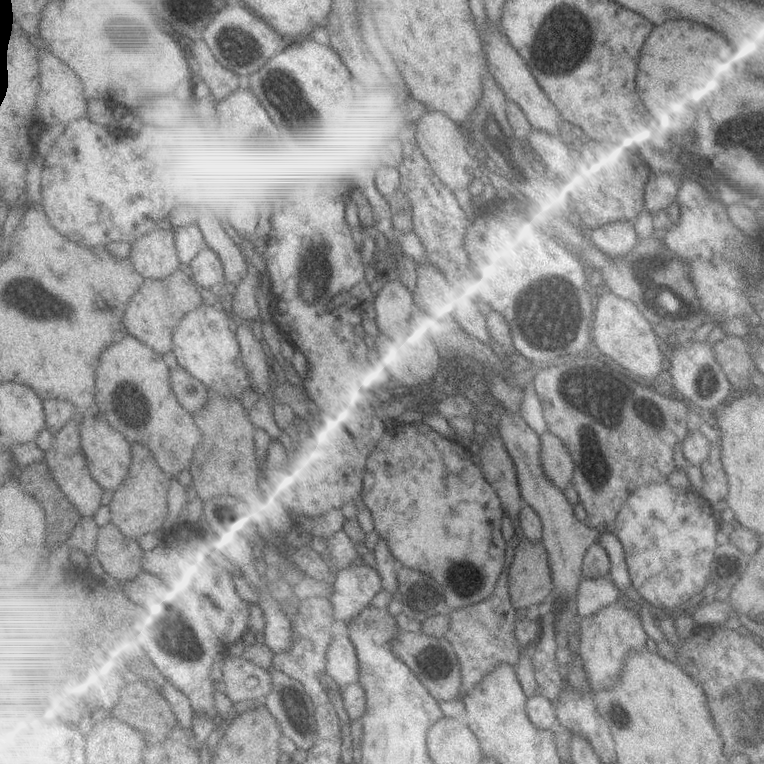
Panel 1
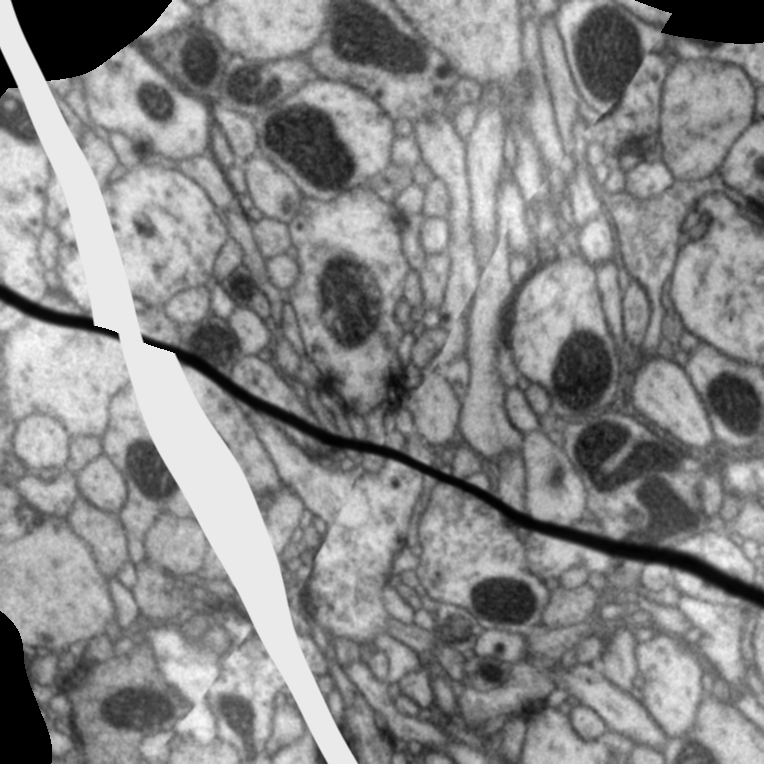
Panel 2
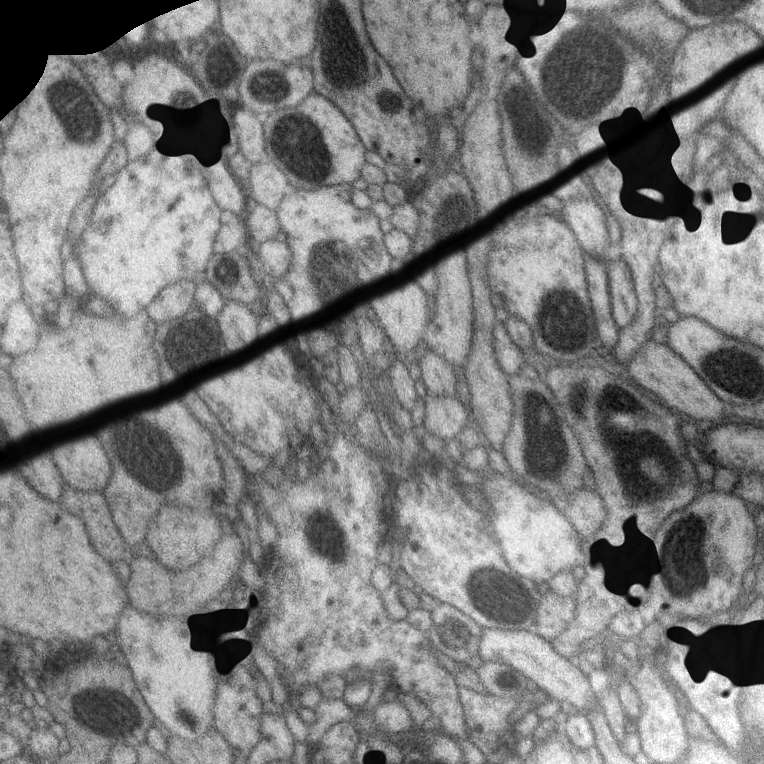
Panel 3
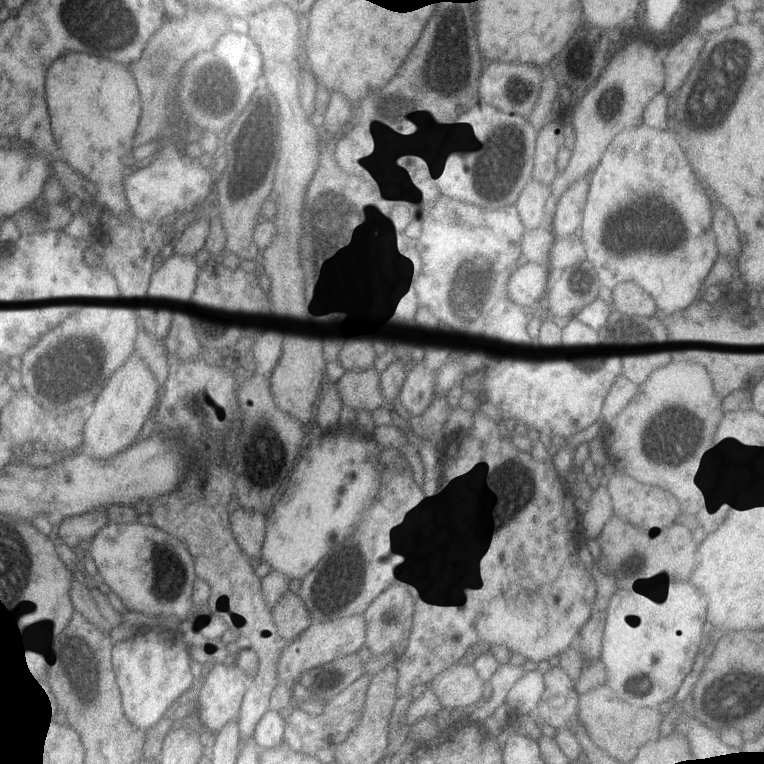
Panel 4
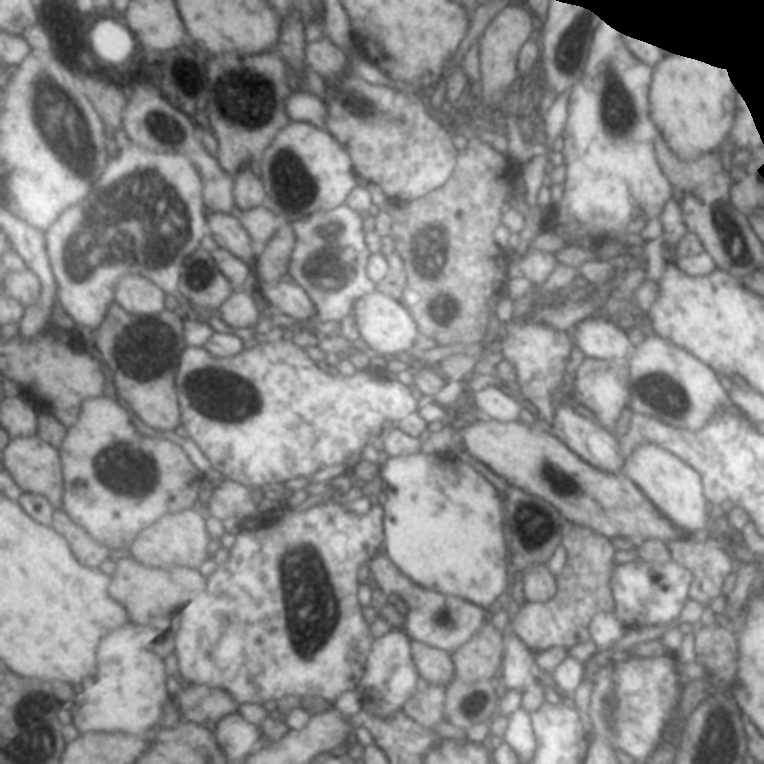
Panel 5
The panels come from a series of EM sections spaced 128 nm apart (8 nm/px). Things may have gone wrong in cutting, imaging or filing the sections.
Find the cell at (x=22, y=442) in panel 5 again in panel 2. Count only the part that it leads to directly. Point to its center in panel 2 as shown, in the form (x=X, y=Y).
(x=101, y=483)

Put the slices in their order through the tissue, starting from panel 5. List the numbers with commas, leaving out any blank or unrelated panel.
5, 4, 3, 2, 1

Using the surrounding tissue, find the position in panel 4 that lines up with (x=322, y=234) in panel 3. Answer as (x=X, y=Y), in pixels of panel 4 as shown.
(x=487, y=258)

